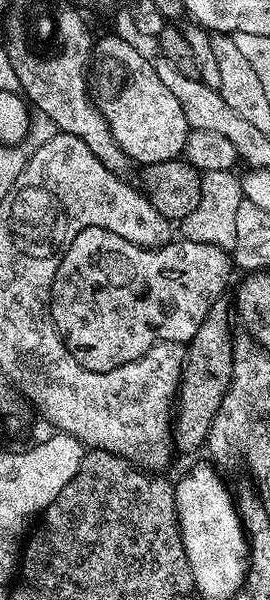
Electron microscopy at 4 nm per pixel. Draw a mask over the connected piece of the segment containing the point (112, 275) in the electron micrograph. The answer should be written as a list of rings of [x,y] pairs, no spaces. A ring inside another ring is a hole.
[[[86,228],[74,236],[52,285],[52,322],[68,350],[82,368],[110,372],[130,360],[138,360],[159,342],[191,342],[194,332],[212,305],[221,301],[228,273],[234,270],[229,251],[214,244],[169,240],[162,246],[136,246],[106,228]]]

